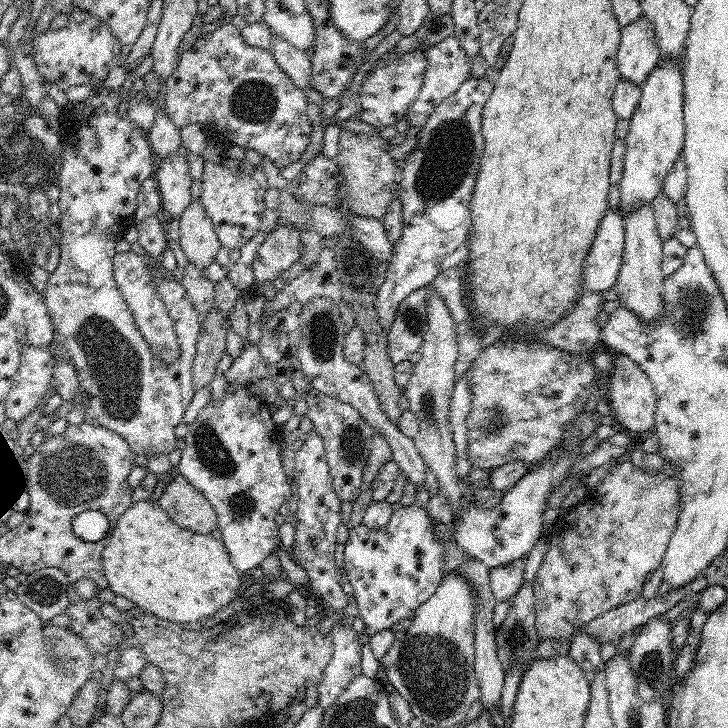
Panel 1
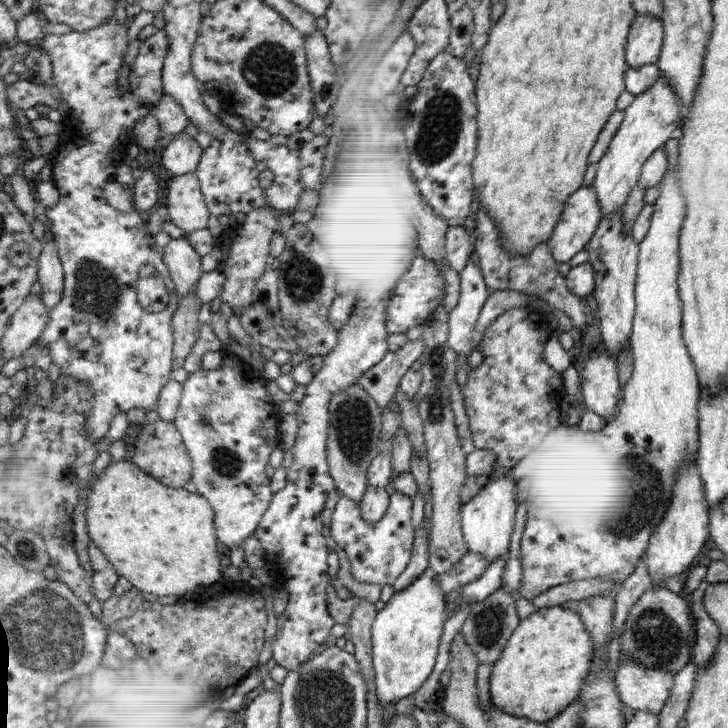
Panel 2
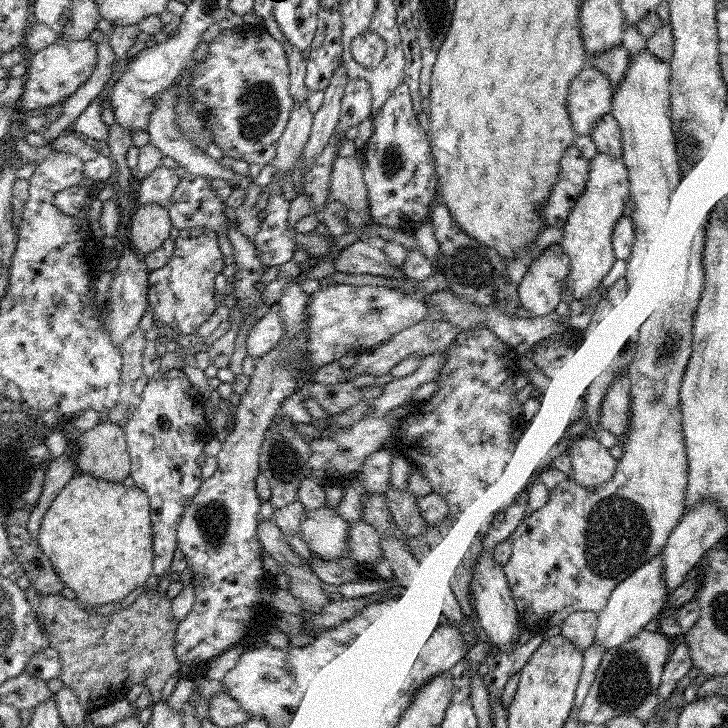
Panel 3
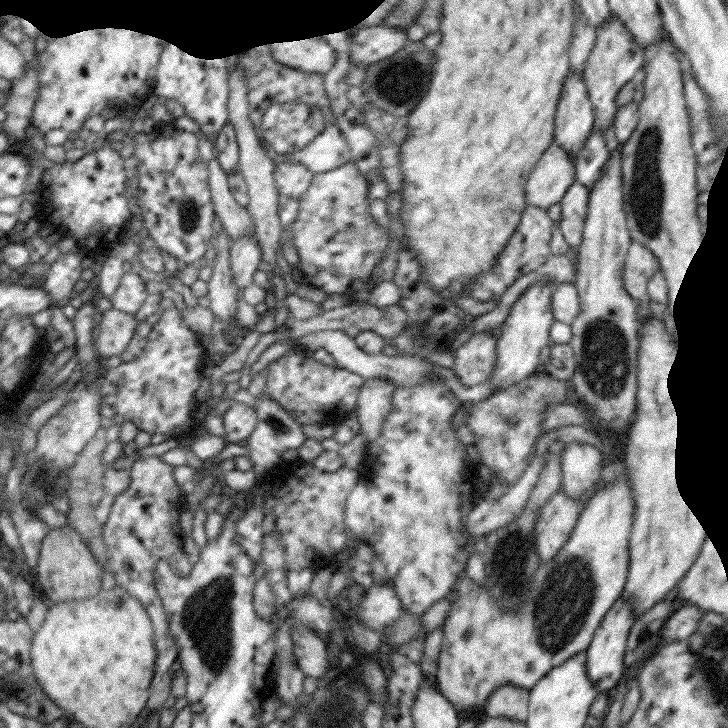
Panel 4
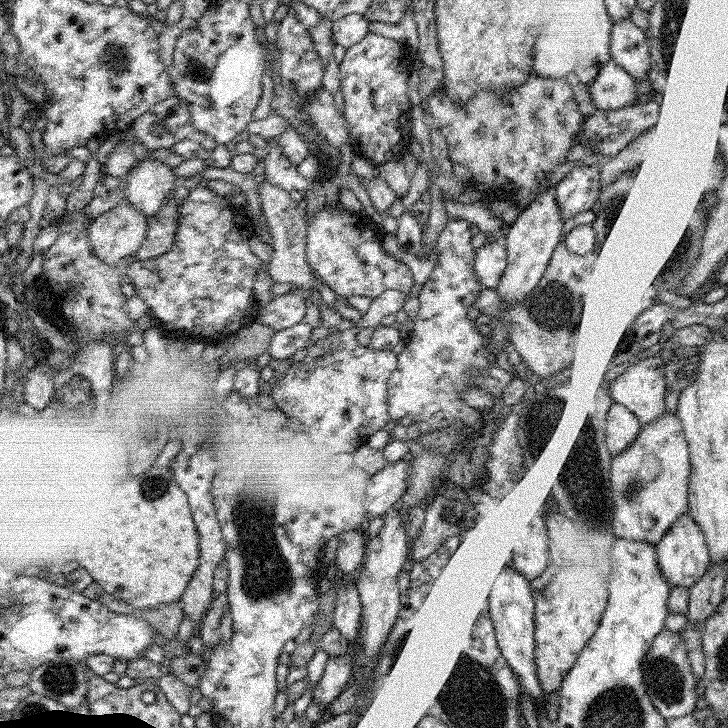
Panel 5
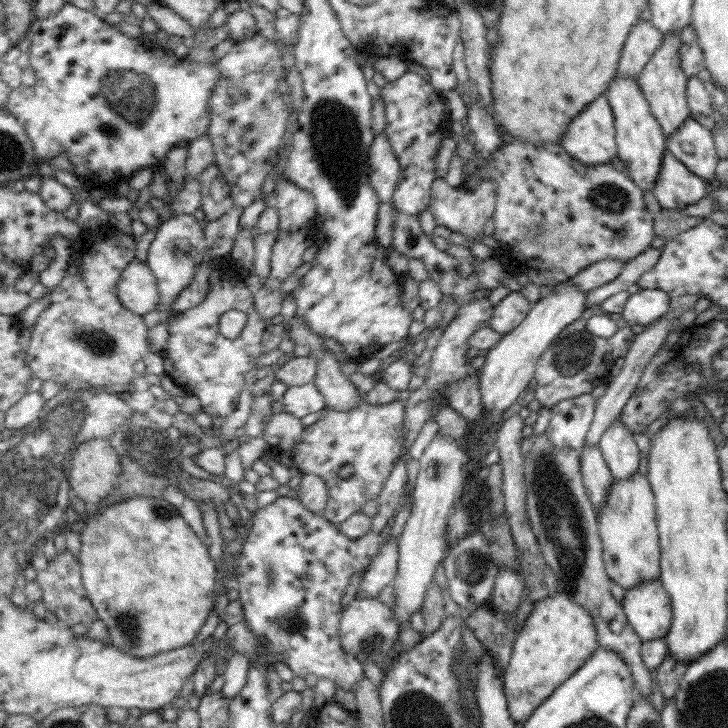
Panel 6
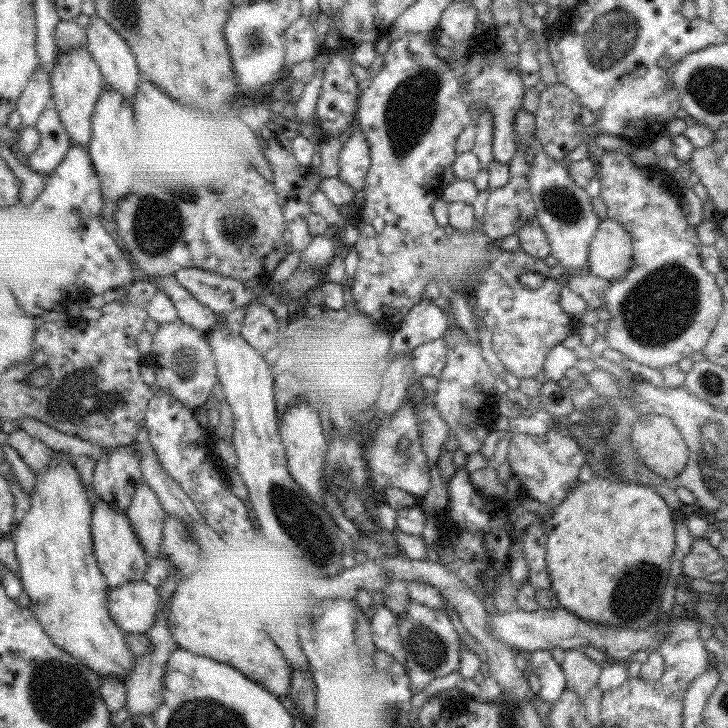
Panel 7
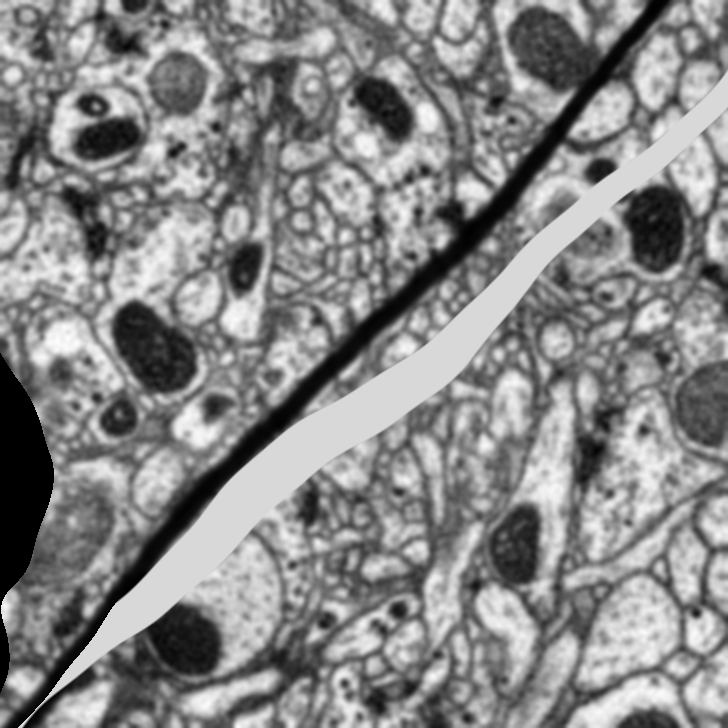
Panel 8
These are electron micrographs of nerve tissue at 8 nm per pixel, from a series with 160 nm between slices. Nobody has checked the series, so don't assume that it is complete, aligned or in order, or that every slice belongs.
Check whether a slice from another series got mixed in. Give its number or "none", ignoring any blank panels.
none

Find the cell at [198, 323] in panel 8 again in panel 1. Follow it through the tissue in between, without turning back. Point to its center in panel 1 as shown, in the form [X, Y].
[198, 238]

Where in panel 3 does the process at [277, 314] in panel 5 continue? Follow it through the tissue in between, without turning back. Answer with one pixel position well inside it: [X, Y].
[266, 336]

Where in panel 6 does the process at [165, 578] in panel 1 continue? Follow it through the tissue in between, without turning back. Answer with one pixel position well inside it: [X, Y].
[152, 577]

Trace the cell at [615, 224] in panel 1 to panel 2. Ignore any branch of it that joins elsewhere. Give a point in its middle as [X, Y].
[581, 216]

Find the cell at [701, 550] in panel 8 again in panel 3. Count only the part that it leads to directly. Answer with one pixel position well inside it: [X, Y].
[593, 466]

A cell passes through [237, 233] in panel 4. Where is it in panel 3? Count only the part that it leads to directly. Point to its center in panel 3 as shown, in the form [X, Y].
[299, 70]

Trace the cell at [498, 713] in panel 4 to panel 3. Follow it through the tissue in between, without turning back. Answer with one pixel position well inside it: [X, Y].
[582, 627]

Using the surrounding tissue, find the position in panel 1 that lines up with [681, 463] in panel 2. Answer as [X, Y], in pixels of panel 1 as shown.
[719, 481]

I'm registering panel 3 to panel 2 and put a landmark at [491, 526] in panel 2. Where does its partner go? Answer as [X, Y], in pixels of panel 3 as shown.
[490, 577]

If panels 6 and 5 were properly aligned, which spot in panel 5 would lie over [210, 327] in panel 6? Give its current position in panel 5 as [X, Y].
[198, 269]

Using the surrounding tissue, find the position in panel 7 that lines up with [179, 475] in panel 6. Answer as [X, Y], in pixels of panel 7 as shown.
[571, 442]

